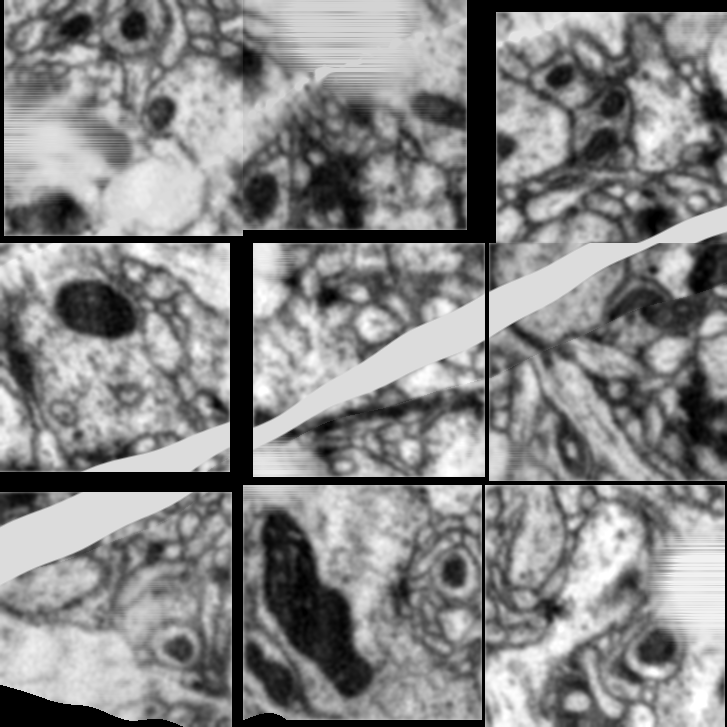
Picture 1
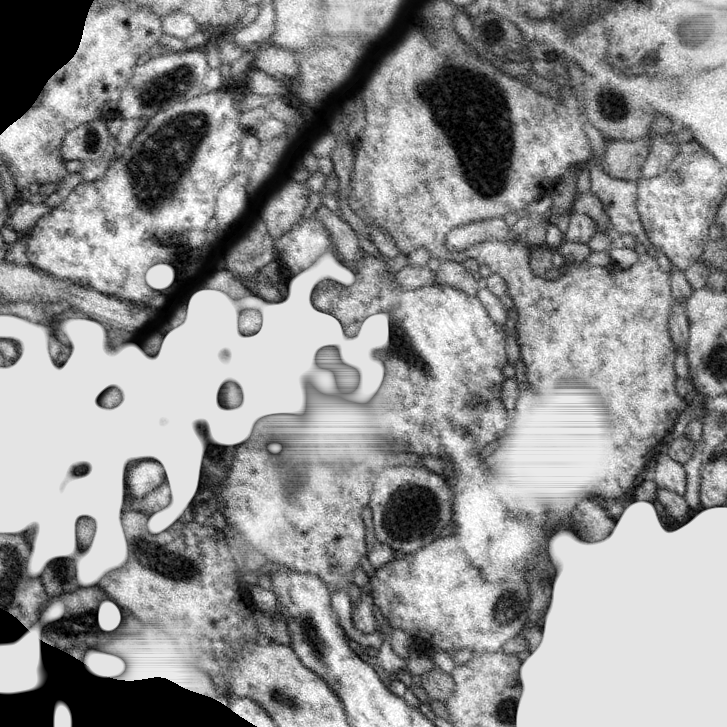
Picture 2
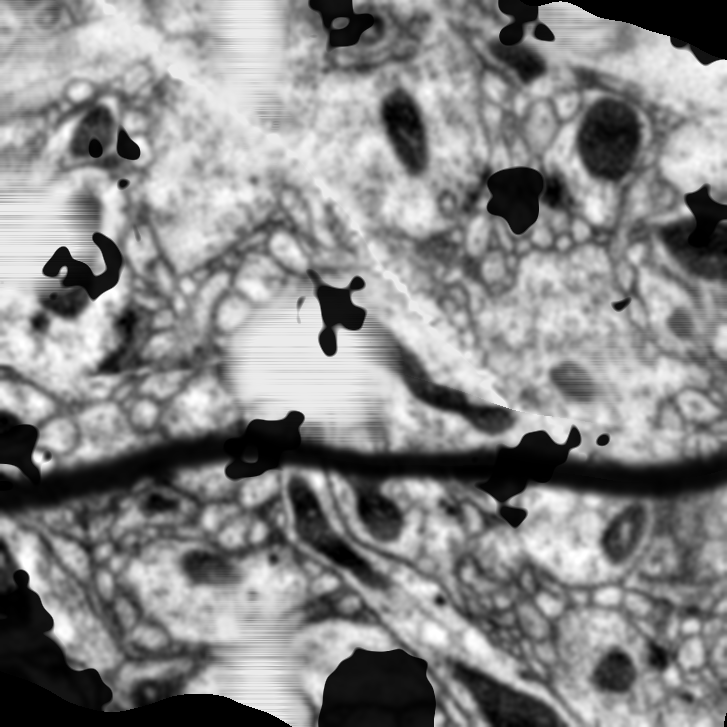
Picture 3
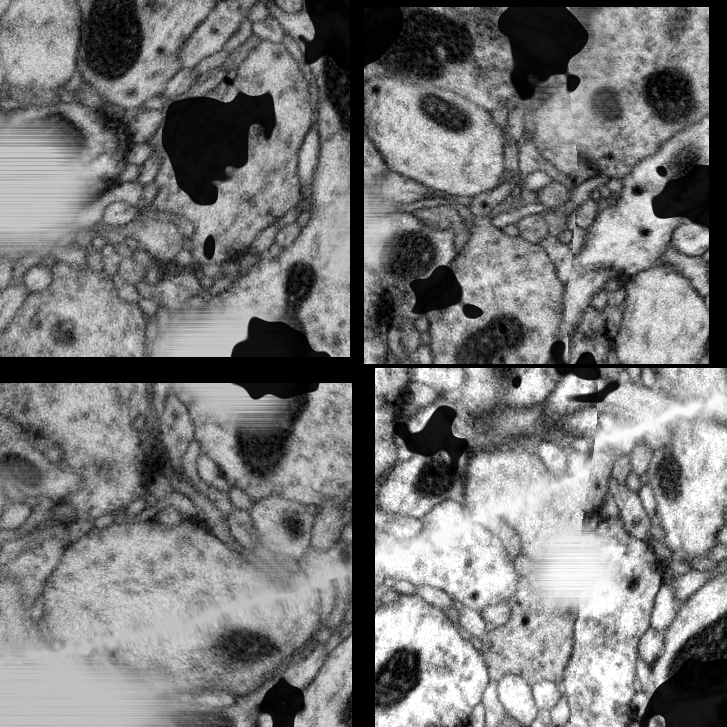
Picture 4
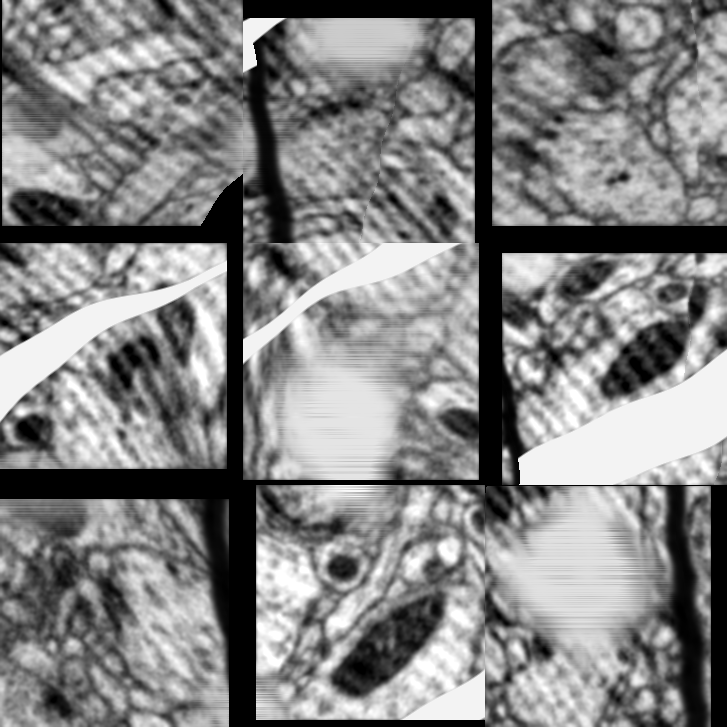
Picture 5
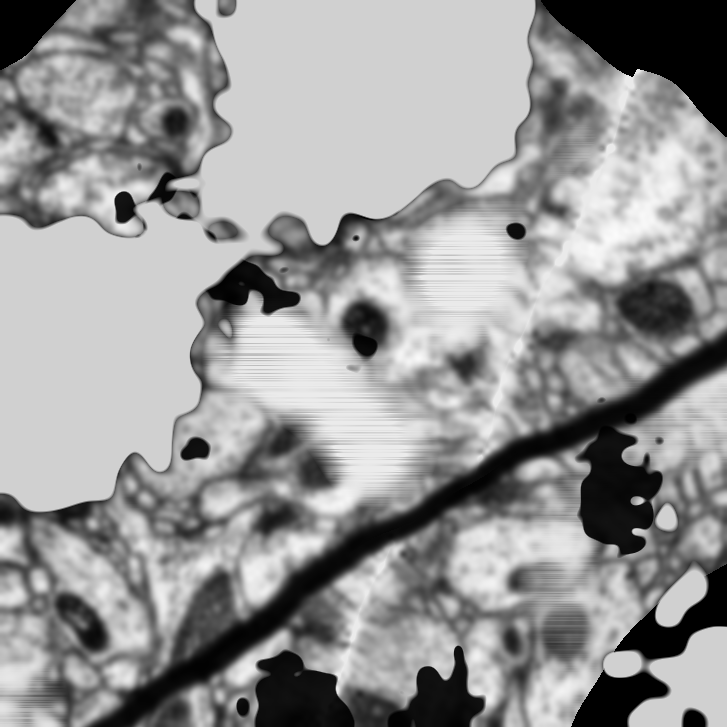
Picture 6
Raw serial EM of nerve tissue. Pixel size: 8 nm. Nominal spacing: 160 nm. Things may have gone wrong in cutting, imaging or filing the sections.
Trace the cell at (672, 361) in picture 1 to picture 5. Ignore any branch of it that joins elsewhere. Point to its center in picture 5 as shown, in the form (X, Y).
(641, 27)

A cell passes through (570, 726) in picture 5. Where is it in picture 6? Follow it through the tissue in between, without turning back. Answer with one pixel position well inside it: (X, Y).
(91, 608)

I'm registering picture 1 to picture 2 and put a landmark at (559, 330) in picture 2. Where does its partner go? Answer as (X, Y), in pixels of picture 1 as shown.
(147, 395)

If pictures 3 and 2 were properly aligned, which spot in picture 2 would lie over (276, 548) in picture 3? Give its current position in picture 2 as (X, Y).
(190, 537)

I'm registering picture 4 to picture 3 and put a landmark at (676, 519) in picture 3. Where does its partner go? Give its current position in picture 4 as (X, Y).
(446, 79)

